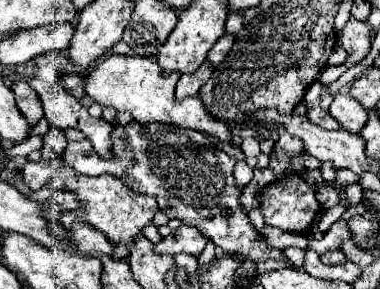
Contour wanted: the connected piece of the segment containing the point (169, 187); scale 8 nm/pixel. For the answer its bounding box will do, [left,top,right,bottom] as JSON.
[62,121,294,269]

